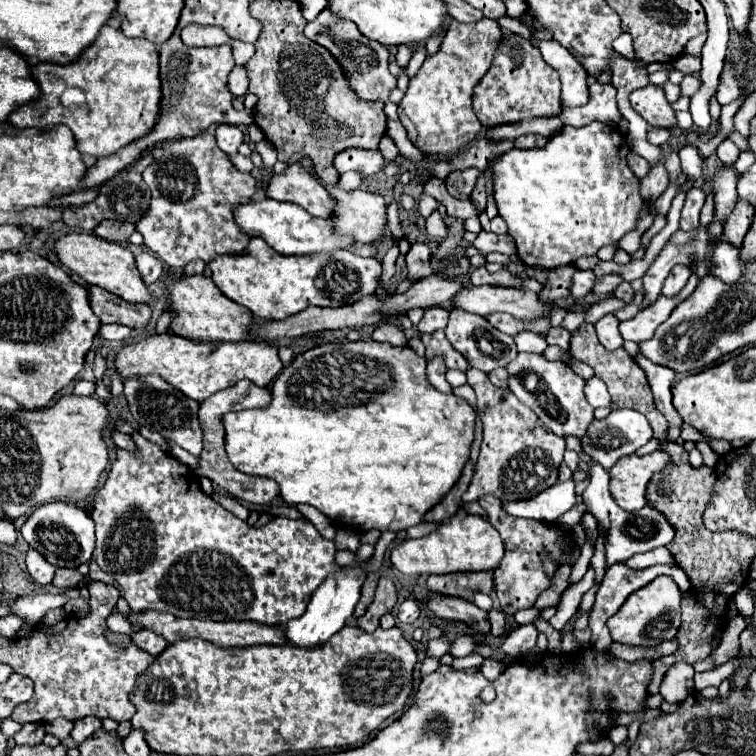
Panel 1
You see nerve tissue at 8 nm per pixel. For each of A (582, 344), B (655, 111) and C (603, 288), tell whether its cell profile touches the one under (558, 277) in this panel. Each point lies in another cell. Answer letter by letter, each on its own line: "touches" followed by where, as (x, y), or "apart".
A: apart
B: apart
C: apart

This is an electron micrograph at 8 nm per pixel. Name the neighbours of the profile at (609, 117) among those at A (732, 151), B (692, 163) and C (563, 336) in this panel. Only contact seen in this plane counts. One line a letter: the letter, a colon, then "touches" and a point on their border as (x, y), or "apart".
A: apart
B: apart
C: apart

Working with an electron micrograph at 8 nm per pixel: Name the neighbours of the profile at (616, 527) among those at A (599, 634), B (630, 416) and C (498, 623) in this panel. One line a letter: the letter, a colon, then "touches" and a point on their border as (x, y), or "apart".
A: touches (615, 562)
B: touches (600, 463)
C: apart

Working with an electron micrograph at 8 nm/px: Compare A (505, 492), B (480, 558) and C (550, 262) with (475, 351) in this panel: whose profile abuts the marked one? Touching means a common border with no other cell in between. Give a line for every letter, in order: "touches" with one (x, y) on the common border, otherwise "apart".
A: touches (478, 369)
B: apart
C: apart

